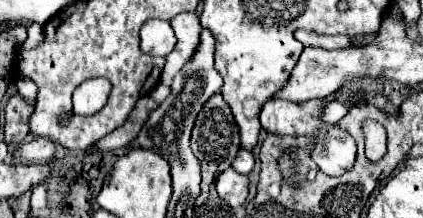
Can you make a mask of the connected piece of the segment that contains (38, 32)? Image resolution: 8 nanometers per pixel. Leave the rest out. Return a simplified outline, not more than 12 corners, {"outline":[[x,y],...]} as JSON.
{"outline":[[40,25],[28,27],[24,49],[36,49],[44,41]]}

